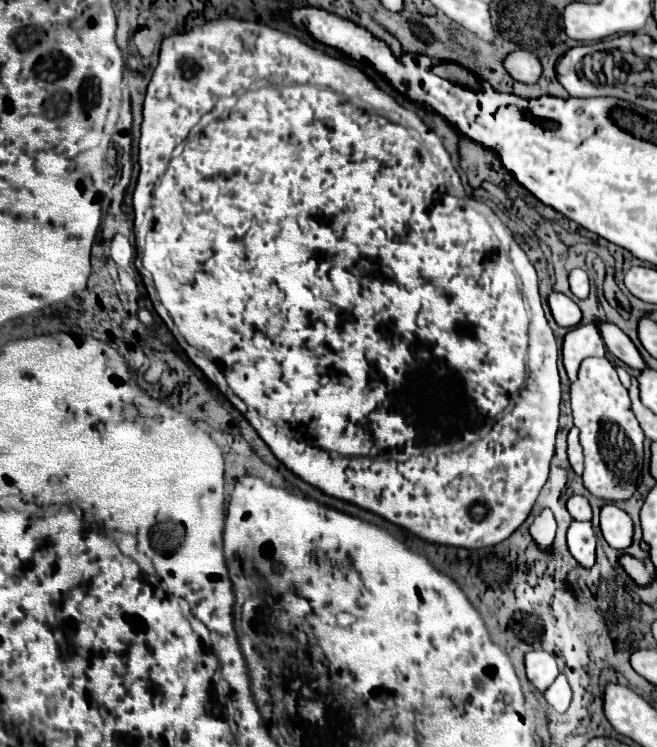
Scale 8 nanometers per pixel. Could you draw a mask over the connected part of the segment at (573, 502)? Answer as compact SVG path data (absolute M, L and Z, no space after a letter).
M574 495L568 499L568 513L572 515L574 521L590 521L592 519L592 509L586 501L586 497Z

